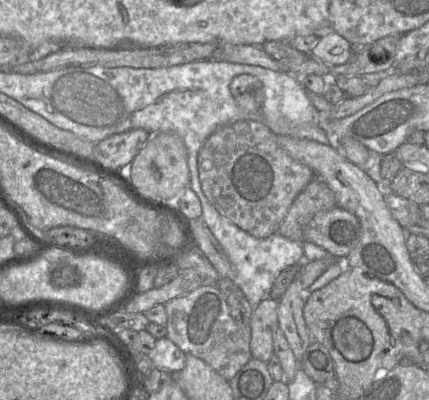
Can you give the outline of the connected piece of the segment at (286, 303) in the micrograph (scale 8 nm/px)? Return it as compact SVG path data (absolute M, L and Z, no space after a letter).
M299 278L294 279L279 300L278 305L279 328L288 341L298 363L312 342L303 316L306 290L302 288Z

